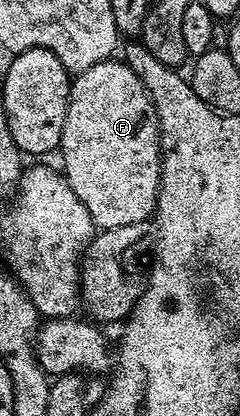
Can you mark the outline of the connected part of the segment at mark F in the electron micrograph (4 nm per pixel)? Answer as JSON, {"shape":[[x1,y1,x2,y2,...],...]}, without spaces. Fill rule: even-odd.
{"shape":[[108,59,89,67,89,71,74,74,59,149,63,153,62,174,69,187,73,187,77,199,85,203,92,221,99,229,137,225,146,222,146,217,148,220,154,214,155,201,159,198,161,171,159,120,155,105,151,102,151,94,126,61]]}

